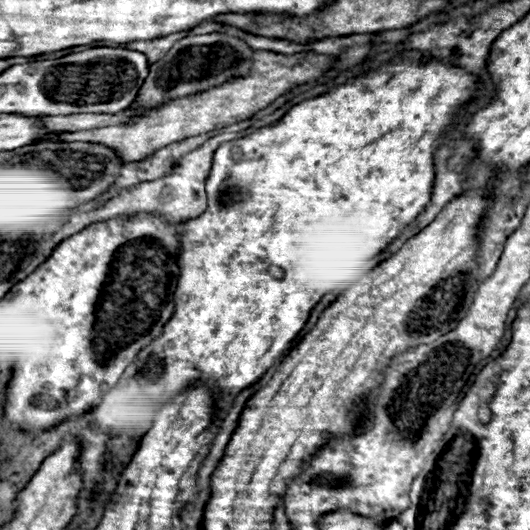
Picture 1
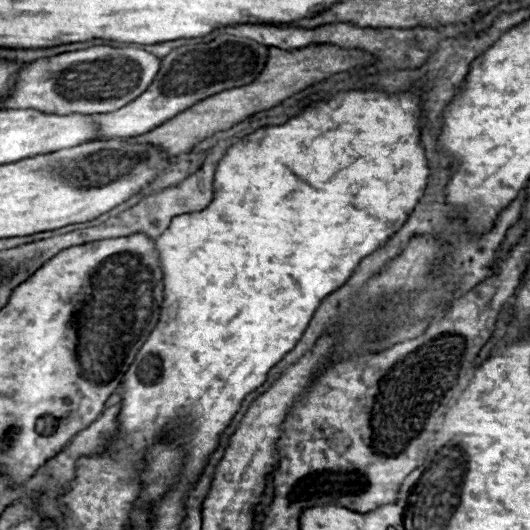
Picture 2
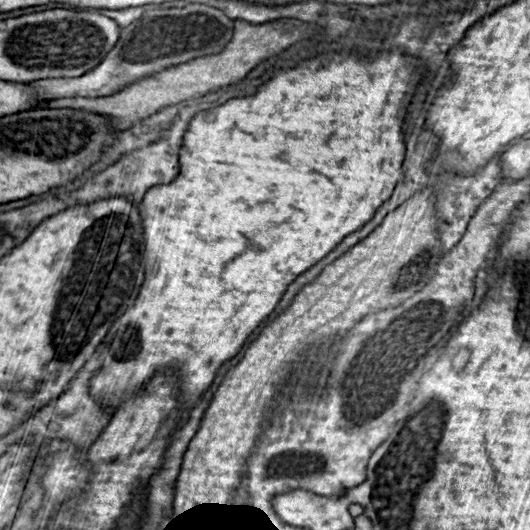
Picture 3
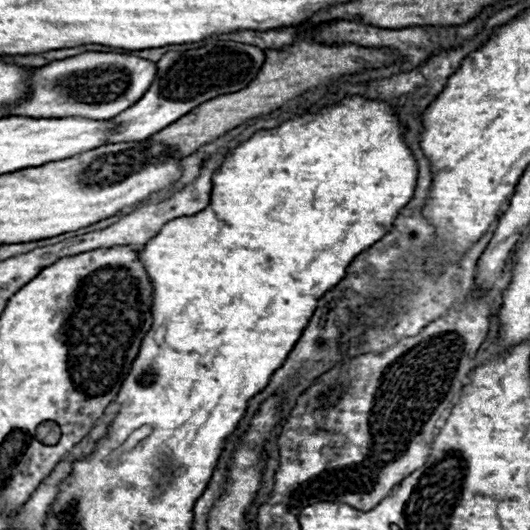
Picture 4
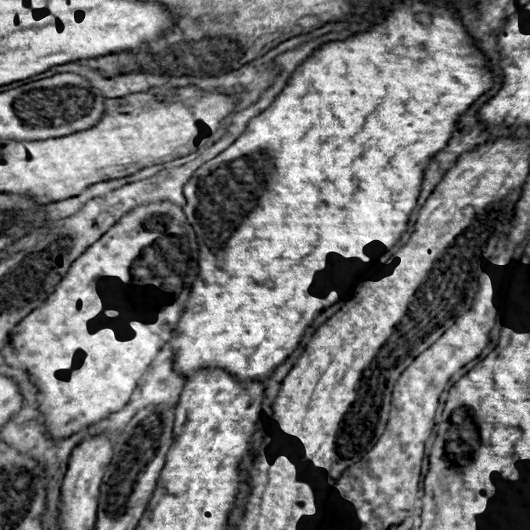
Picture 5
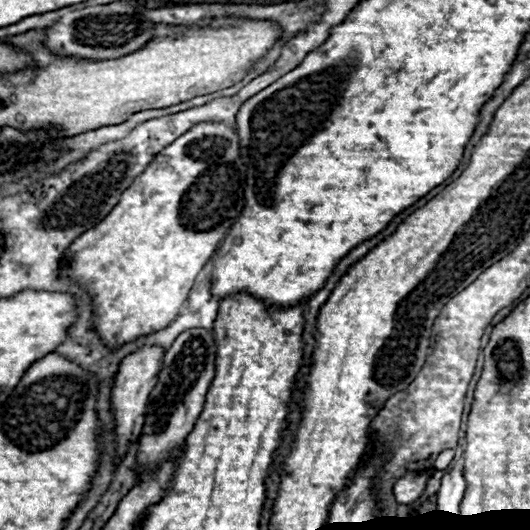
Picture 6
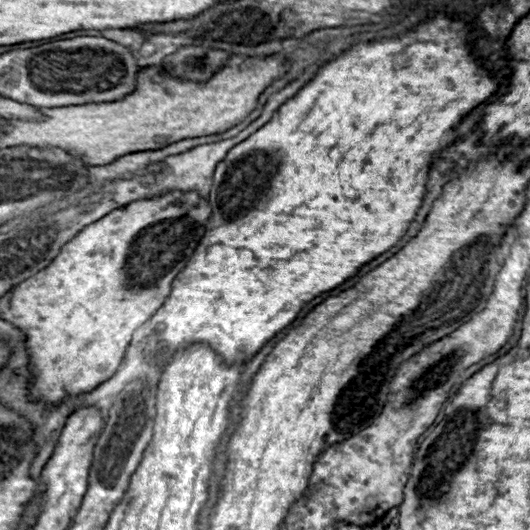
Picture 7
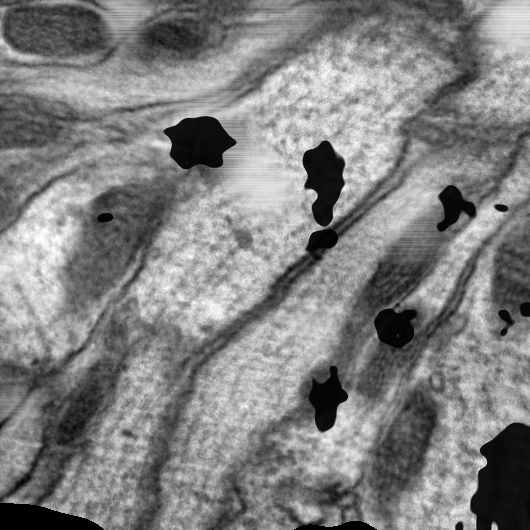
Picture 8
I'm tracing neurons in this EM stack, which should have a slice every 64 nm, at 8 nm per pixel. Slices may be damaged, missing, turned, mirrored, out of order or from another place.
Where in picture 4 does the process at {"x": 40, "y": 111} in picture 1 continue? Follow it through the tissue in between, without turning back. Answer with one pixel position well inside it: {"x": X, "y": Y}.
{"x": 91, "y": 85}

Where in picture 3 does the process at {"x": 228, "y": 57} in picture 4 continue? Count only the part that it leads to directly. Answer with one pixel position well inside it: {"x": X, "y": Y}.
{"x": 165, "y": 38}

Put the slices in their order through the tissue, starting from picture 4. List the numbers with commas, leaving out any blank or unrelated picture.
4, 2, 3, 1, 8, 7, 5, 6

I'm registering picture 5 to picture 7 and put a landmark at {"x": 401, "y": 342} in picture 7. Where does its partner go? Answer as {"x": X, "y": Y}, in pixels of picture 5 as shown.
{"x": 394, "y": 355}

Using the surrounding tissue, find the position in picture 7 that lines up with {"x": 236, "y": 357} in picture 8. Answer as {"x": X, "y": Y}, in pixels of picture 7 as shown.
{"x": 274, "y": 378}

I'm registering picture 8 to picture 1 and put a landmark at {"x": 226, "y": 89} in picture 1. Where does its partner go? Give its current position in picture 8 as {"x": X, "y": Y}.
{"x": 210, "y": 63}

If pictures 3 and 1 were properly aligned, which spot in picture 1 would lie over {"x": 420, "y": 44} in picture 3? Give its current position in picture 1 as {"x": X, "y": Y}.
{"x": 454, "y": 59}

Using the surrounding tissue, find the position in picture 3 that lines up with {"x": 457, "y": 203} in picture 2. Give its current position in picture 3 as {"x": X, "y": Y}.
{"x": 427, "y": 182}

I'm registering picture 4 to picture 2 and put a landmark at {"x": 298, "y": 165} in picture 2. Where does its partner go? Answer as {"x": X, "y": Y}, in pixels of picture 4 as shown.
{"x": 291, "y": 166}

